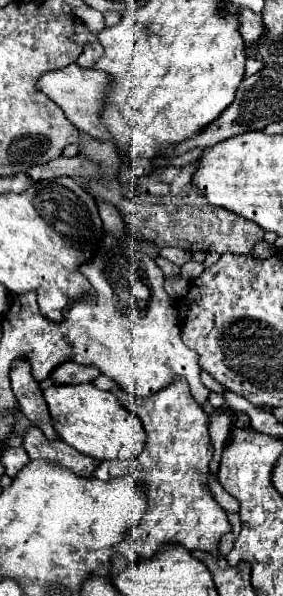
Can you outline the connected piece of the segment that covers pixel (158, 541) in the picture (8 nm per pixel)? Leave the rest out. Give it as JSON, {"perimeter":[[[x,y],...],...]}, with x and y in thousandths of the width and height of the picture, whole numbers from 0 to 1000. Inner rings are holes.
{"perimeter":[[[615,636],[615,646],[580,649],[572,656],[530,663],[523,669],[488,669],[473,663],[459,663],[452,656],[431,656],[431,649],[410,649],[410,666],[417,673],[473,696],[488,696],[509,710],[523,740],[516,750],[502,757],[502,763],[488,763],[488,770],[466,773],[360,773],[353,784],[332,790],[332,800],[353,807],[382,807],[382,804],[410,804],[410,800],[459,800],[473,804],[495,817],[509,817],[516,837],[523,837],[523,851],[509,867],[452,888],[445,901],[410,914],[410,924],[424,928],[403,941],[396,941],[396,958],[389,958],[389,971],[396,961],[452,955],[466,948],[481,948],[502,938],[530,938],[558,928],[558,921],[572,921],[580,914],[643,914],[664,924],[728,924],[756,935],[784,935],[770,924],[770,904],[813,891],[813,878],[799,871],[799,857],[756,841],[756,834],[735,827],[728,817],[728,804],[735,804],[735,777],[749,773],[749,743],[742,743],[742,730],[735,730],[735,696],[714,690],[714,683],[686,673],[686,666],[671,663],[664,643],[650,636]]]}

